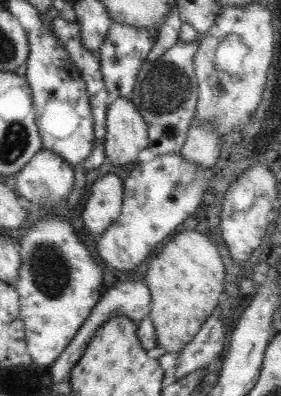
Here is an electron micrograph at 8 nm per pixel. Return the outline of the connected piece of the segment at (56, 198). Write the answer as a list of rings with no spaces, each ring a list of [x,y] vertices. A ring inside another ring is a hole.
[[[43,147],[18,172],[16,189],[30,204],[54,207],[68,197],[74,179],[73,167],[62,156]]]

